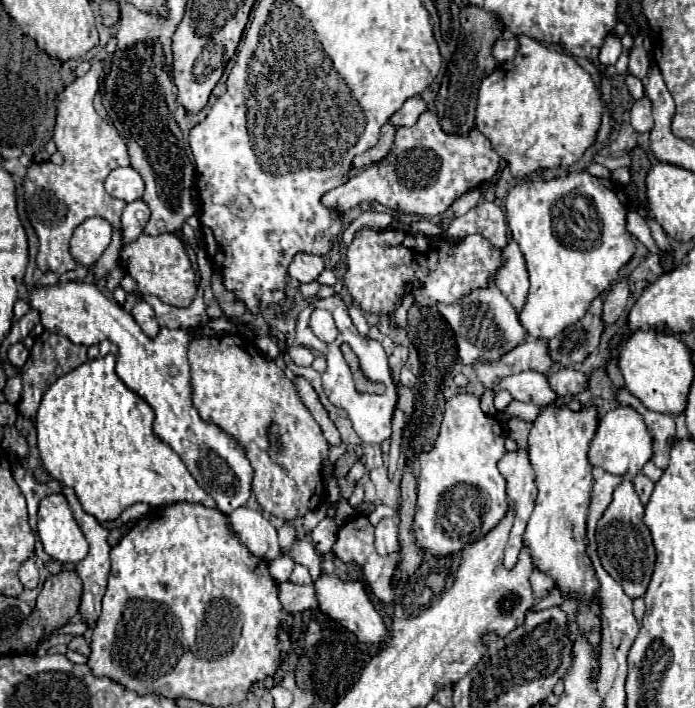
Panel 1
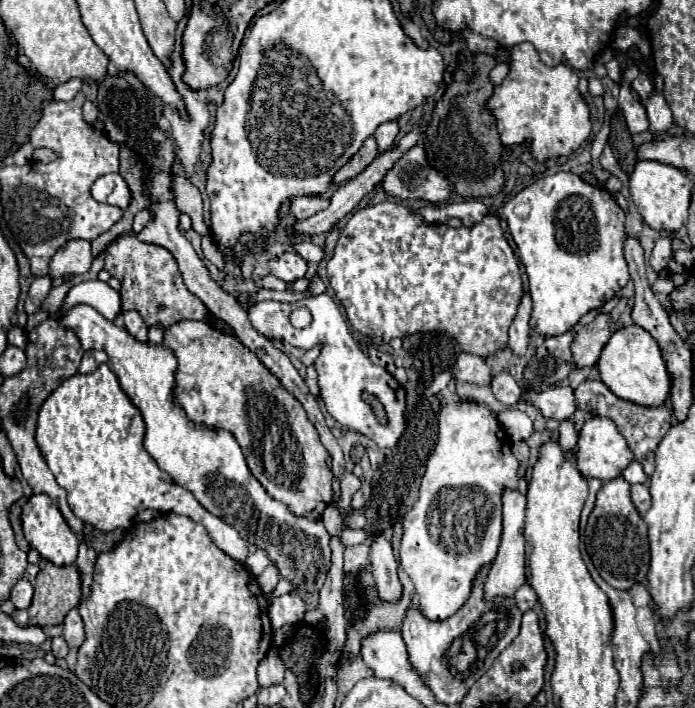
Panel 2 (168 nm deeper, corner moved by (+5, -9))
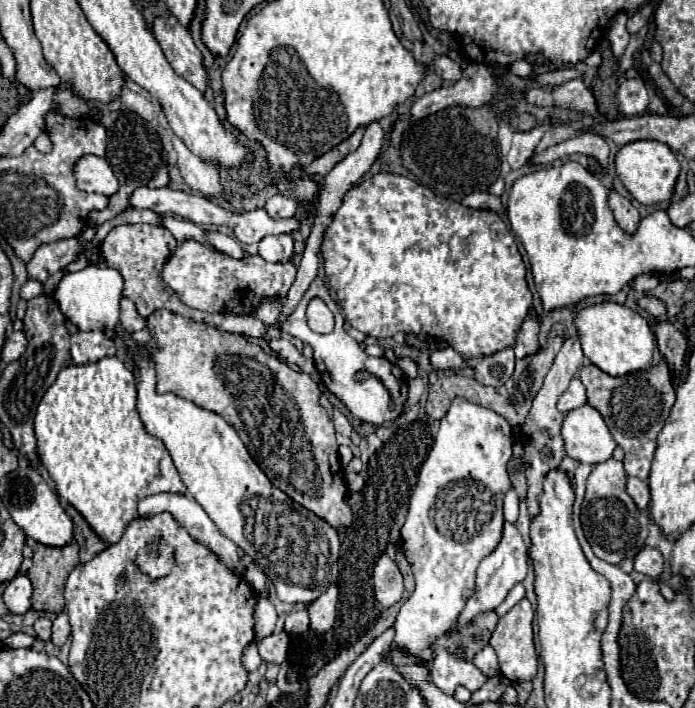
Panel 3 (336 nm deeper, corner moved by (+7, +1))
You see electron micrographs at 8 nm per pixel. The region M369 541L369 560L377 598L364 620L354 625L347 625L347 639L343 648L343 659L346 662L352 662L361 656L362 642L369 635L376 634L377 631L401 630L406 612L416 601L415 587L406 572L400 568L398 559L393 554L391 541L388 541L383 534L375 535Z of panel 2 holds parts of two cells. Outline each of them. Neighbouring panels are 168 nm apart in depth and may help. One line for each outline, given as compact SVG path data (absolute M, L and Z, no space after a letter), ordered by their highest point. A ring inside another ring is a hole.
M383 534L369 539L369 560L374 578L376 601L397 603L403 595L403 587L399 579L399 562L393 554L391 541Z
M399 568L399 579L403 595L397 603L376 601L365 615L364 620L354 625L347 625L347 639L343 648L343 659L352 662L361 656L362 642L377 631L401 630L406 612L416 601L415 587L406 572Z

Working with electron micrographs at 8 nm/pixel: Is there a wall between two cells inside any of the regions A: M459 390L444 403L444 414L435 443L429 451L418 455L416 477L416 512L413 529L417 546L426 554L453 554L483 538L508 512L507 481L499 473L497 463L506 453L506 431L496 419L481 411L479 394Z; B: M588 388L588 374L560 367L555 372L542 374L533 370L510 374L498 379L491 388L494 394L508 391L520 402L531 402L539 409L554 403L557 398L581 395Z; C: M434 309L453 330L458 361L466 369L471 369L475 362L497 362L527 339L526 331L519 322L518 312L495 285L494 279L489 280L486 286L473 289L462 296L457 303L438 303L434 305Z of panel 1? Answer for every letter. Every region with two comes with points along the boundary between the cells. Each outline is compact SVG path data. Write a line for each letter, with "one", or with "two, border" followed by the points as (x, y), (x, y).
A: one
B: two, border (546, 374), (549, 388), (559, 397)
C: one

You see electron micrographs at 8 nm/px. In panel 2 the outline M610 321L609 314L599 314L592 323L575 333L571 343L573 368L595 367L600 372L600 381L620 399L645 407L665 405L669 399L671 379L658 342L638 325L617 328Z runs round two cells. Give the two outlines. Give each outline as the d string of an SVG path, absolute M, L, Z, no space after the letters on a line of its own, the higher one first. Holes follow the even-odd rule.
M599 314L588 325L584 325L575 333L571 343L573 368L575 370L595 367L614 325L611 324L609 314Z
M638 325L614 327L608 342L600 352L595 368L600 372L600 381L614 395L620 396L620 399L626 399L645 407L665 405L665 401L669 399L671 379L669 379L658 342L648 331Z

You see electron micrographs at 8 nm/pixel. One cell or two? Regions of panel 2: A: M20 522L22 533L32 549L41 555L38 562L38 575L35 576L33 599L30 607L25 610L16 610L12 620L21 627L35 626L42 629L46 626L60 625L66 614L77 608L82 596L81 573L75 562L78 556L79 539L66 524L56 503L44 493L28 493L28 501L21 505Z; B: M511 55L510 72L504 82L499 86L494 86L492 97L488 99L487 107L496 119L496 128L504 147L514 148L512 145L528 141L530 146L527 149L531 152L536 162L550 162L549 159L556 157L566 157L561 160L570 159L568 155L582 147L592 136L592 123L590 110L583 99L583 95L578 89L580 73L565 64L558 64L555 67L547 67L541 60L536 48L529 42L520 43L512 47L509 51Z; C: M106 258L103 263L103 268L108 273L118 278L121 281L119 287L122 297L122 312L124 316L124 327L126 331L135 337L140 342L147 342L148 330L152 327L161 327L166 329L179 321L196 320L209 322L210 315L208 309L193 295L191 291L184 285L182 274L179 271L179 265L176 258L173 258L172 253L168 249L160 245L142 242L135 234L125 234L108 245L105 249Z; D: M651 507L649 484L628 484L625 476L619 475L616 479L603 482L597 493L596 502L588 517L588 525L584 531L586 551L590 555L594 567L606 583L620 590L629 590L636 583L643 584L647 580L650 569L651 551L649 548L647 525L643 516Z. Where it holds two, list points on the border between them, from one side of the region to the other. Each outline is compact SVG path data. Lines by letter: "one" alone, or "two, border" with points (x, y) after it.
A: two, border (42, 558), (46, 558), (58, 565), (74, 564)
B: one
C: two, border (123, 312), (130, 309), (135, 310), (149, 327)
D: two, border (631, 484), (630, 498), (642, 516)

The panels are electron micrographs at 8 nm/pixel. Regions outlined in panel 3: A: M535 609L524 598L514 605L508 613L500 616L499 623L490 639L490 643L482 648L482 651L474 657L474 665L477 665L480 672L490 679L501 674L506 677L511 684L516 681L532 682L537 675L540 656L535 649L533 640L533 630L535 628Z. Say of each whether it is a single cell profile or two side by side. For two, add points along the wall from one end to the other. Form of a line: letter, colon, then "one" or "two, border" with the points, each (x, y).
A: two, border (489, 643), (495, 652), (500, 673)

